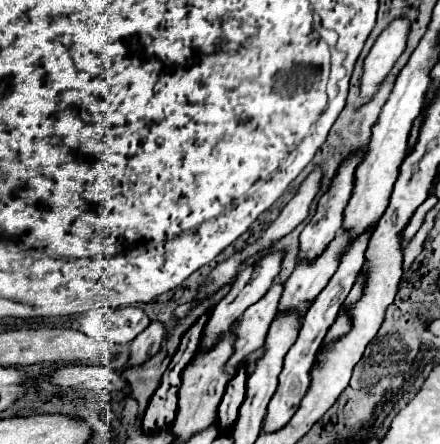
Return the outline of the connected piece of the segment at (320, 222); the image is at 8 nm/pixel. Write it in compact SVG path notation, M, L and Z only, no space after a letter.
M365 150L357 152L355 156L351 156L349 160L343 162L343 166L339 168L335 180L331 182L329 192L325 192L325 194L319 198L315 216L307 222L305 230L303 230L301 236L299 236L299 256L297 256L299 262L309 262L309 258L317 258L317 254L321 254L321 250L325 250L325 246L329 244L329 238L333 238L333 234L337 234L337 230L341 228L343 210L345 210L345 206L347 206L347 202L349 202L349 198L351 198L351 190L353 190L353 172L355 172L355 166L361 162L363 152L365 152Z

